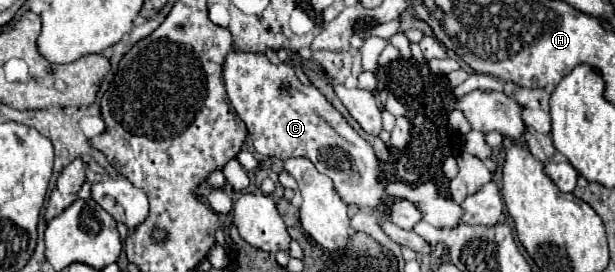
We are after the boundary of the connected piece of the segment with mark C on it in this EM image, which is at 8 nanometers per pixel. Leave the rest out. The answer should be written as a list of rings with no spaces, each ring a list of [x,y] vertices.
[[[230,50],[224,60],[224,86],[228,98],[248,128],[250,140],[254,150],[260,156],[274,156],[280,160],[286,158],[306,158],[310,160],[318,172],[326,174],[334,182],[336,194],[346,202],[358,208],[376,208],[378,202],[384,198],[384,186],[378,182],[380,176],[380,162],[374,154],[374,148],[346,122],[346,118],[324,98],[324,94],[314,86],[304,86],[294,68],[290,64],[272,64],[266,54],[258,52],[244,52],[244,50]]]

